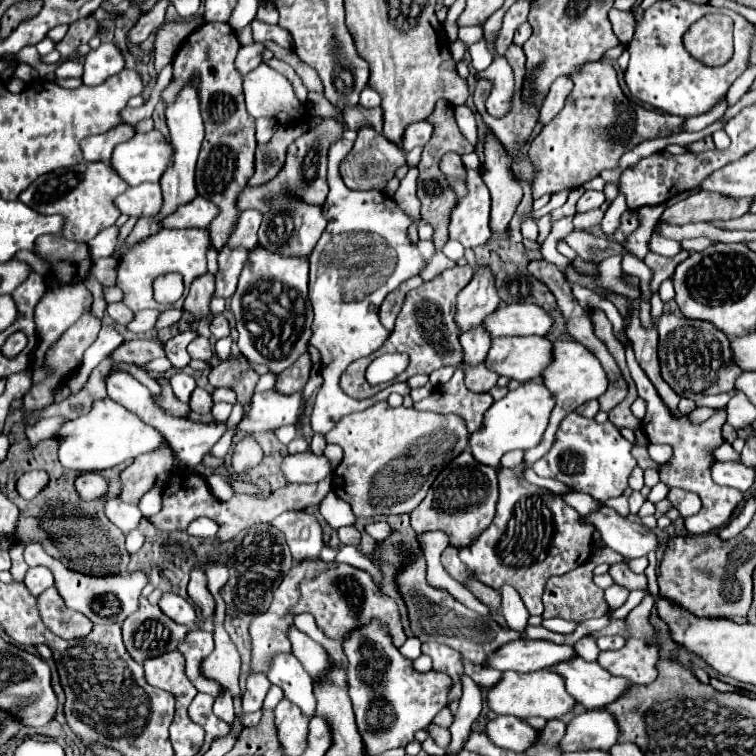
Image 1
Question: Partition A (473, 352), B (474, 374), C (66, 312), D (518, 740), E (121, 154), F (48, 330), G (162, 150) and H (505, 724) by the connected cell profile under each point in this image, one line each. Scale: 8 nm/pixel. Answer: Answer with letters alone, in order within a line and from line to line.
A
B
C F
D H
E G

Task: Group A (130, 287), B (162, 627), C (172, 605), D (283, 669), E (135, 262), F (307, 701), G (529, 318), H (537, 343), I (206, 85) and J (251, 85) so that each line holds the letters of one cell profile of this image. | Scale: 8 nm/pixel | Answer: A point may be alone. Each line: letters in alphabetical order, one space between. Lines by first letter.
A E
B
C
D F
G
H
I
J

